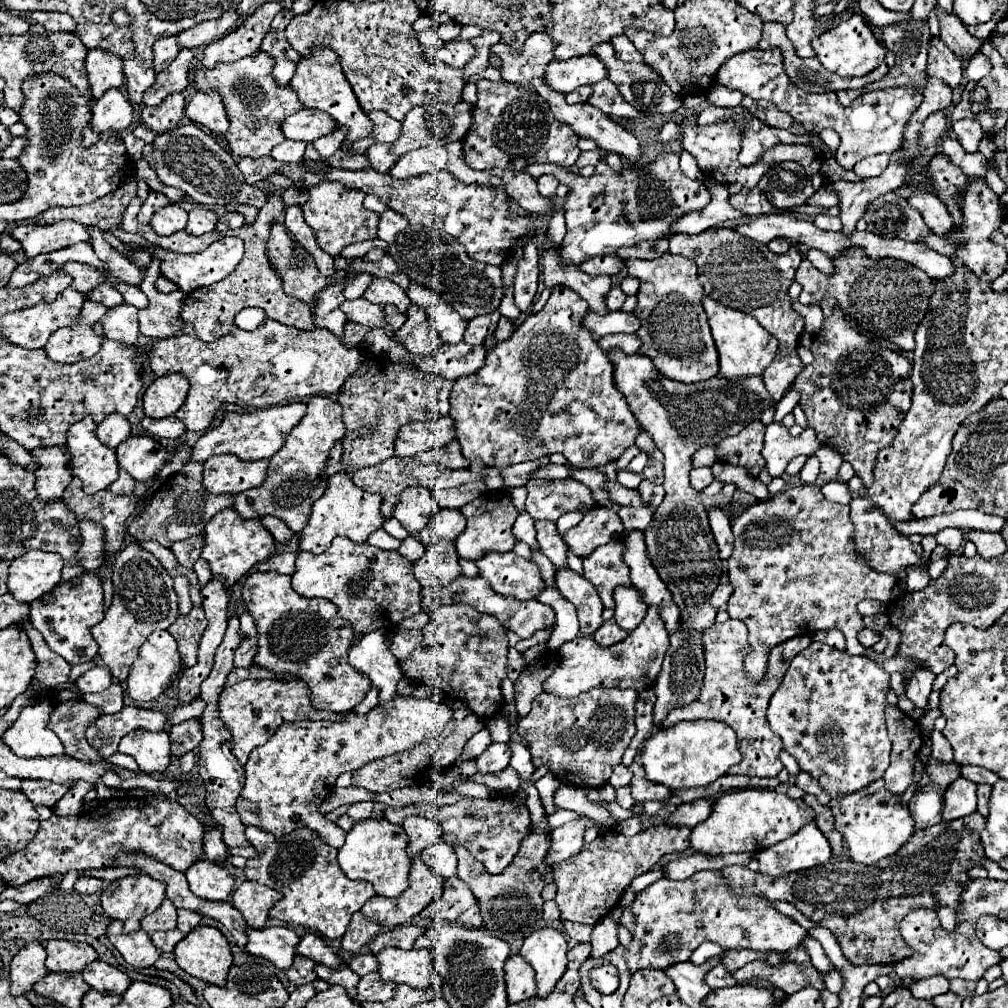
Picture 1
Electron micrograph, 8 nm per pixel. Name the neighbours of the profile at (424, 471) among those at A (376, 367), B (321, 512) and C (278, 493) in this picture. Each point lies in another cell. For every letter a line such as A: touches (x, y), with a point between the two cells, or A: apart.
A: touches (371, 465)
B: touches (371, 492)
C: apart

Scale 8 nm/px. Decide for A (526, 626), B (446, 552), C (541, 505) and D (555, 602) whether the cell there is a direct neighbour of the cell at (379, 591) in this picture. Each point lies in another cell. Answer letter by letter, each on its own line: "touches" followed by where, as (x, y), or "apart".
A: touches (421, 599)
B: touches (415, 577)
C: apart
D: apart

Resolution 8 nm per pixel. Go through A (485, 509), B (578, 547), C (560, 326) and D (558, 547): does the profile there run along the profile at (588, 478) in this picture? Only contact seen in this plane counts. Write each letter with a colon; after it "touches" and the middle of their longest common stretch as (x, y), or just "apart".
A: apart
B: touches (607, 506)
C: touches (586, 468)
D: apart

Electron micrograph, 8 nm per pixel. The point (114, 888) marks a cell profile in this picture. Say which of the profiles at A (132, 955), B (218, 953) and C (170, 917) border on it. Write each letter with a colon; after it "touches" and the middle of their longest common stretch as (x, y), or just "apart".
A: touches (123, 926)
B: apart
C: touches (150, 913)

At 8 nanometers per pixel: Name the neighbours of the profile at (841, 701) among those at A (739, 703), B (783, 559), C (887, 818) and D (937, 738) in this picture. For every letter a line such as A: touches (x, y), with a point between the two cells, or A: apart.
A: touches (776, 690)
B: touches (854, 654)
C: touches (856, 791)
D: apart

